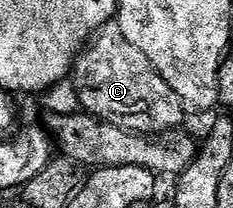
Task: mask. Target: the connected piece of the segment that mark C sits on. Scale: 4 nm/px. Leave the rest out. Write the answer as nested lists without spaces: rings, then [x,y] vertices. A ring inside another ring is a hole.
[[[116,23],[105,25],[88,42],[87,47],[81,50],[81,54],[73,63],[72,81],[74,87],[81,92],[80,108],[90,117],[98,117],[100,121],[106,121],[120,129],[127,129],[130,133],[142,135],[165,135],[180,126],[177,124],[180,123],[181,112],[183,112],[181,102],[178,101],[166,81],[155,71],[151,59],[147,59],[147,55],[143,55],[139,47],[135,47],[124,37],[121,28]]]

